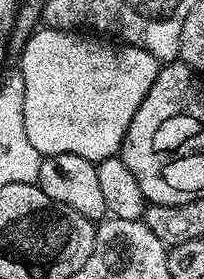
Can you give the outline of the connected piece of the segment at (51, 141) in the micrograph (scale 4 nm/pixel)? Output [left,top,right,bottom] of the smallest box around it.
[17,26,161,162]

